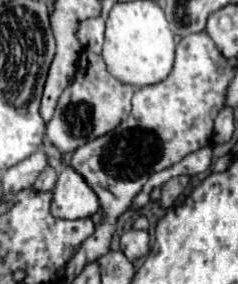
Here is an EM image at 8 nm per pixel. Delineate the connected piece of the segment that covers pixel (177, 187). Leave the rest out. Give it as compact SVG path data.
M177 176L177 178L171 178L169 182L163 184L163 194L161 194L161 208L169 208L173 206L173 202L183 194L183 190L189 186L189 176Z

